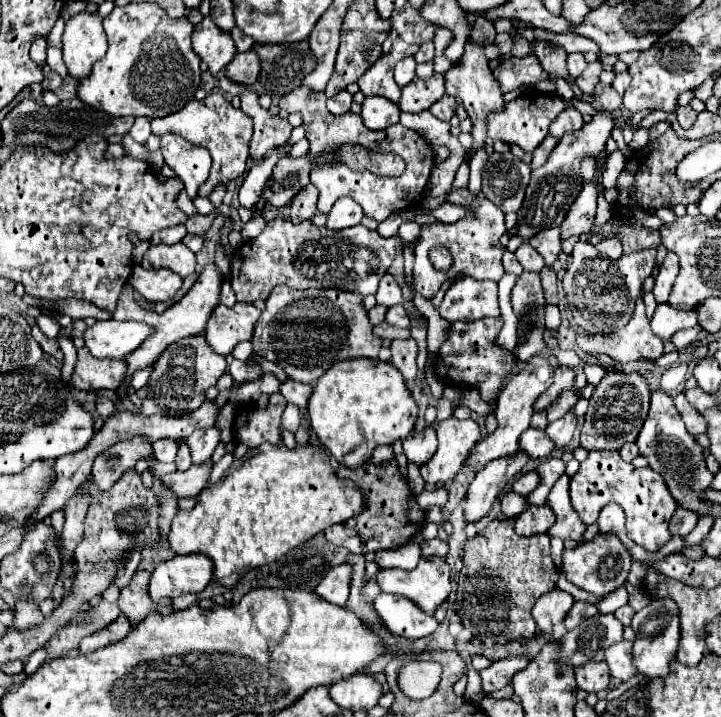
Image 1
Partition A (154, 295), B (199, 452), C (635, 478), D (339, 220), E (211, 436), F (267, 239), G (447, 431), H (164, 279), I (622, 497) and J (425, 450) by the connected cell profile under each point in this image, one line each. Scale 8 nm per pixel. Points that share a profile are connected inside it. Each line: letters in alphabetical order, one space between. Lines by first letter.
A H
B E
C I
D
F
G
J

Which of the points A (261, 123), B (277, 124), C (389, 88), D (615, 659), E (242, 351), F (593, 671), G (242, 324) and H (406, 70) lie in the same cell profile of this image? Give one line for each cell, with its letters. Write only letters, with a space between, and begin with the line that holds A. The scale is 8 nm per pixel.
A B
C
D
E
F
G
H

